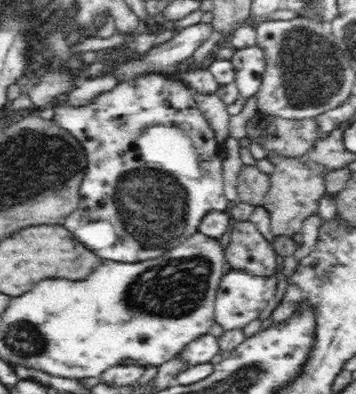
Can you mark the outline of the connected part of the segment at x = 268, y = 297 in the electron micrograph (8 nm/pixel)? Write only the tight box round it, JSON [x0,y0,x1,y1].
[215,259,282,330]

